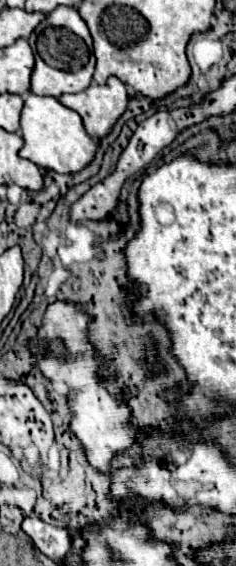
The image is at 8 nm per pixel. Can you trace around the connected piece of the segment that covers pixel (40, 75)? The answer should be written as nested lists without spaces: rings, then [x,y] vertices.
[[[37,55],[35,69],[31,73],[31,91],[35,95],[51,95],[57,99],[65,93],[81,93],[89,87],[93,71],[95,63],[87,63],[79,71],[59,71],[43,63],[43,59]]]

